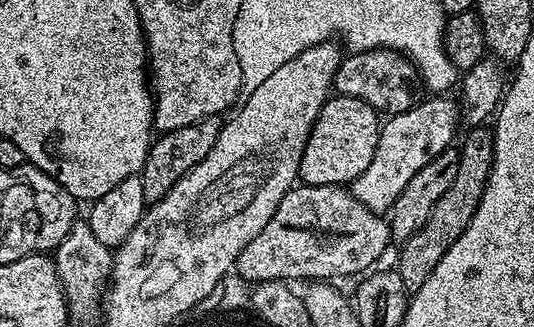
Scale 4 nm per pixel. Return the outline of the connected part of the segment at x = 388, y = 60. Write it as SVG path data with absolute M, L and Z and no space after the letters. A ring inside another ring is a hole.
M393 48L359 50L347 53L336 68L334 90L338 94L364 100L373 110L389 116L414 107L420 98L420 79L410 59Z

